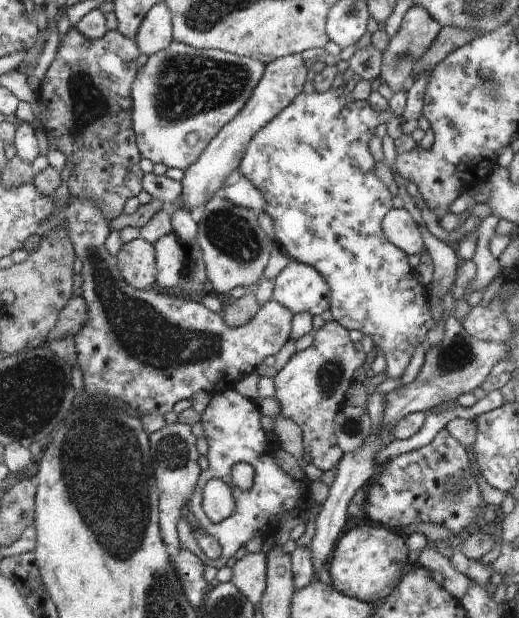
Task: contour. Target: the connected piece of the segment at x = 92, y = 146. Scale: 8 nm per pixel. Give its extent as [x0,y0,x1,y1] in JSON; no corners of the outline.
[39,27,144,222]

